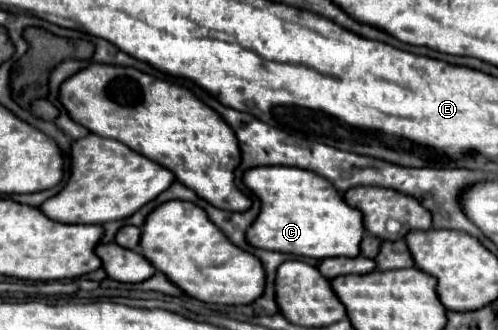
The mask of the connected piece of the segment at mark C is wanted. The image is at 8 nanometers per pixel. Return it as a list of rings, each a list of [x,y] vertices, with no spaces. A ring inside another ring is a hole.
[[[253,167],[245,171],[243,183],[261,201],[261,213],[251,223],[251,227],[245,231],[245,239],[249,245],[257,249],[293,253],[299,257],[313,257],[313,259],[357,257],[359,255],[359,241],[365,233],[363,223],[361,223],[361,213],[349,207],[343,201],[343,197],[335,189],[331,189],[331,183],[327,183],[327,179],[311,171],[299,171],[299,167]]]

